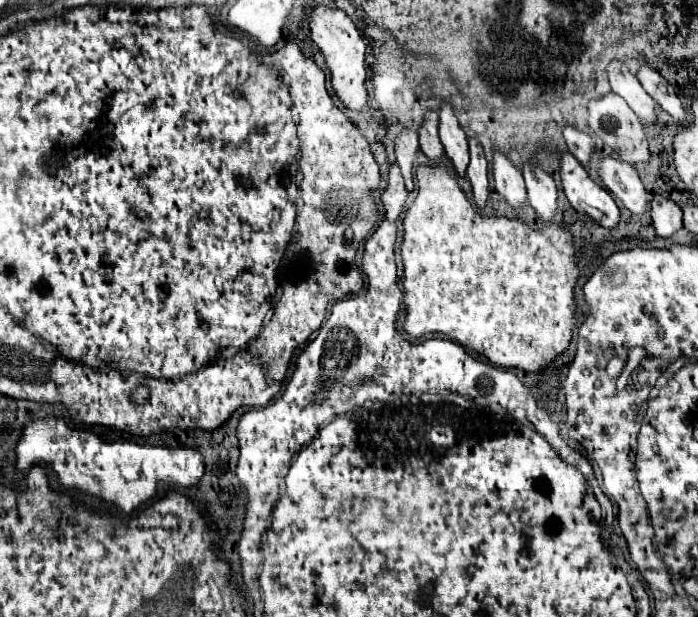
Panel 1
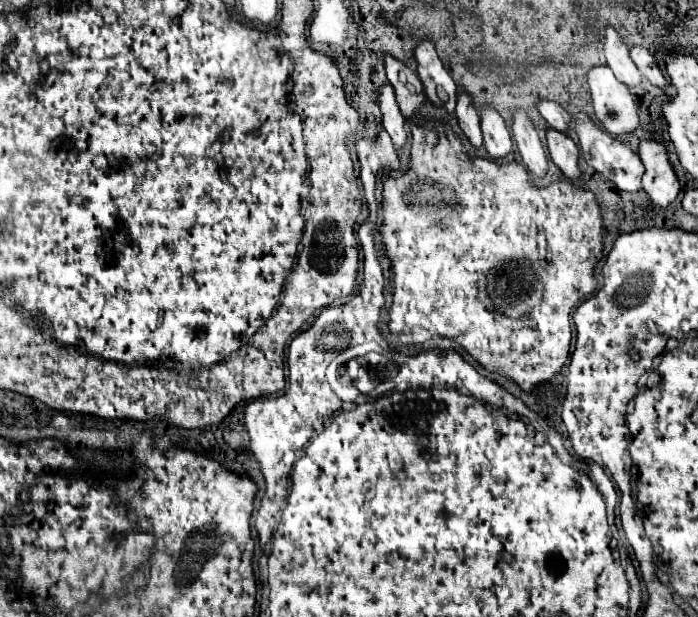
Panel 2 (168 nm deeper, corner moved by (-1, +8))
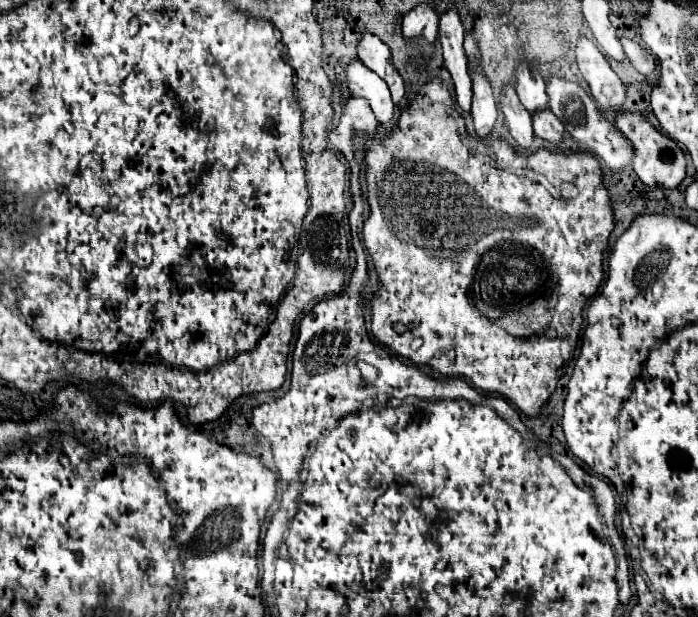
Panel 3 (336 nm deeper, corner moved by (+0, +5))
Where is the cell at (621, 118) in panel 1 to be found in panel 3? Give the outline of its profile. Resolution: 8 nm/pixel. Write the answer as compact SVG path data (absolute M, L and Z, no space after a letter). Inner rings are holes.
M586 37L578 41L576 61L582 77L590 85L590 93L600 105L600 109L622 109L624 107L624 83L612 71L608 59L600 53L600 49Z

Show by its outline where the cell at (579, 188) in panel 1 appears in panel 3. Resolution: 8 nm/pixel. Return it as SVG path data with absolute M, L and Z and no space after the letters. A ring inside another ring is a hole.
M542 109L542 111L534 111L532 113L532 125L534 125L534 133L542 139L548 139L550 143L560 143L562 139L562 121L558 121L558 117L550 111L550 109Z

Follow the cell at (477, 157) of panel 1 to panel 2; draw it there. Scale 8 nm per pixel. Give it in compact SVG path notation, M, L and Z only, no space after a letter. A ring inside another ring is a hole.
M467 94L457 96L455 116L457 116L457 122L459 122L461 130L463 130L463 134L467 136L469 144L473 148L481 148L483 146L483 134L481 134L481 126L479 126L479 114L473 108L471 98Z

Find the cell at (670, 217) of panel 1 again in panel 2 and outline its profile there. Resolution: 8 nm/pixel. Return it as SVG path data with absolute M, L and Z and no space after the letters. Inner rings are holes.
M641 140L639 148L645 166L643 190L649 194L653 204L657 204L659 208L667 208L671 202L675 202L681 190L677 174L667 160L667 150L655 140Z

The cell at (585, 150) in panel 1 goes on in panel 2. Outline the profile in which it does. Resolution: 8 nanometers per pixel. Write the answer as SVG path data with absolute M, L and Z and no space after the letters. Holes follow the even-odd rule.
M539 100L539 102L537 102L537 108L539 108L541 116L549 122L549 126L551 126L553 130L559 130L559 132L567 134L567 130L573 128L573 122L571 122L569 112L565 112L557 102Z

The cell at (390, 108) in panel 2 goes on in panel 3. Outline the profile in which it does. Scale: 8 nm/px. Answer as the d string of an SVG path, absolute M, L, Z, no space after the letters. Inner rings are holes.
M358 59L350 61L346 67L346 83L354 97L364 97L374 111L378 123L388 123L394 115L394 103L386 83L370 69L366 69Z

